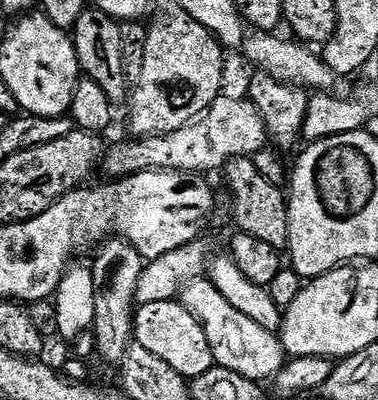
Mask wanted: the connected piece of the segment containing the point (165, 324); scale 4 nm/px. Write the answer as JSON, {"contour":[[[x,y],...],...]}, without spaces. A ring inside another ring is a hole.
{"contour":[[[171,300],[156,303],[146,303],[139,306],[134,318],[135,344],[146,347],[153,355],[158,355],[162,363],[170,363],[178,375],[186,379],[206,375],[216,365],[214,355],[210,351],[210,343],[206,339],[206,331],[198,323],[190,311],[180,304],[179,300]]]}

